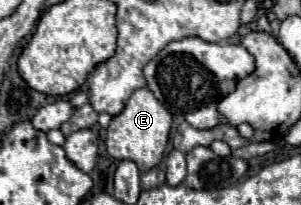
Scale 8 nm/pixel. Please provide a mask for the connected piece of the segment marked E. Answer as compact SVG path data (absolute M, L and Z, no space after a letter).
M140 88L132 92L126 102L126 108L112 118L106 136L106 148L112 158L118 160L132 160L140 170L150 170L158 166L166 152L168 134L172 126L172 114L154 98L148 88Z

